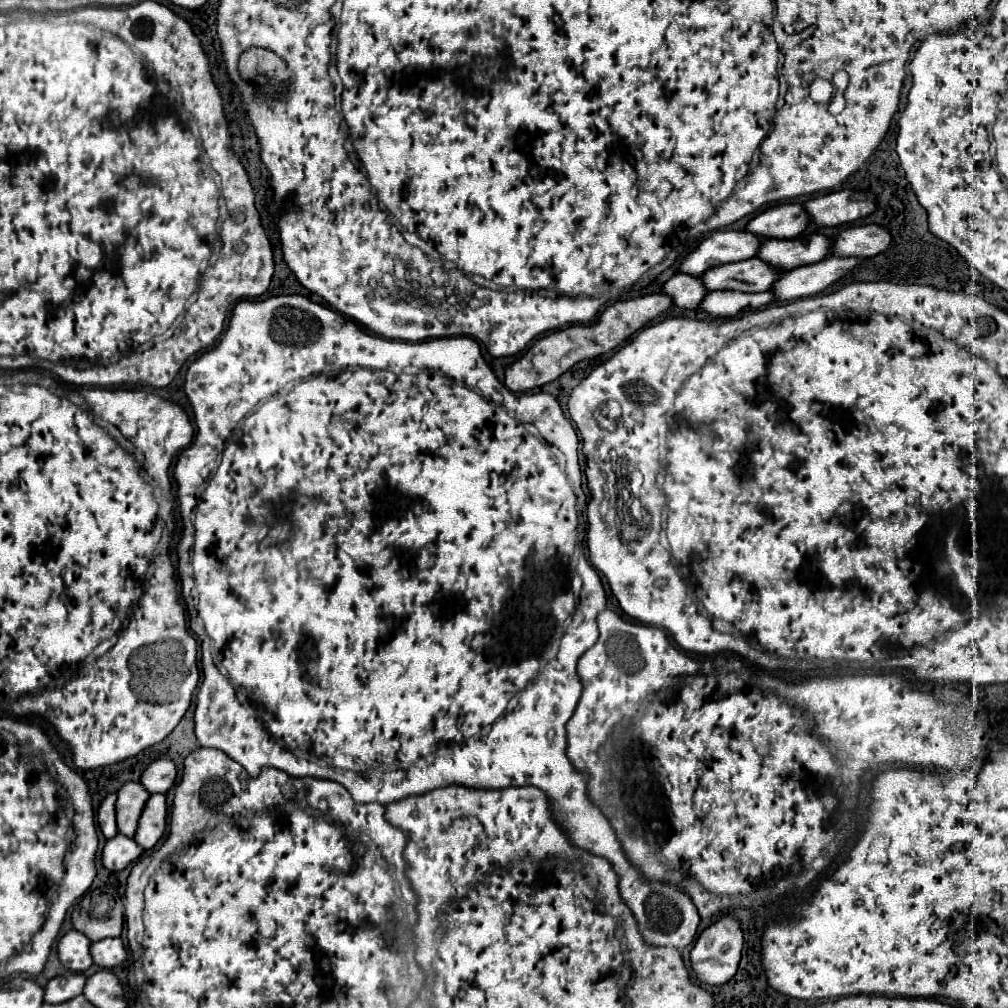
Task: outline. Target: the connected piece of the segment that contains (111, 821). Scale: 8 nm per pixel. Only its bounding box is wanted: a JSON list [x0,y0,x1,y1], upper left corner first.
[96,794,118,838]

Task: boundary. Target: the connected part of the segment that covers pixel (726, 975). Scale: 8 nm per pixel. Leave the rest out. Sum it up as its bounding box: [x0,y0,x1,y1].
[690,916,744,986]

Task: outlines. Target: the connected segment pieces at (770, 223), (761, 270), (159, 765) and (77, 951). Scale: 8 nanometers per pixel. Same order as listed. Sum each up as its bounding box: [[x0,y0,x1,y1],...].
[[746,204,810,238],[700,258,780,292],[140,758,176,794],[56,930,92,972]]

